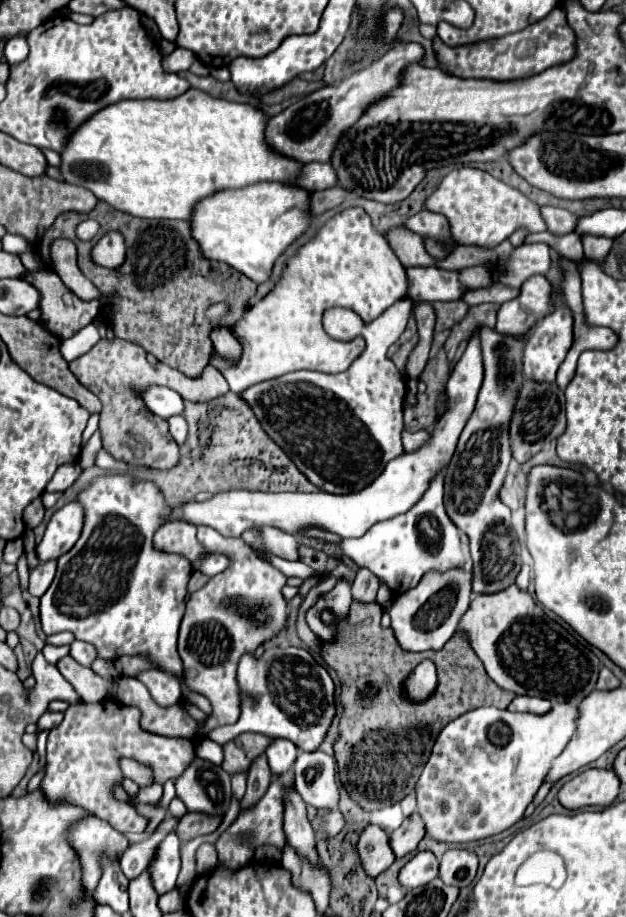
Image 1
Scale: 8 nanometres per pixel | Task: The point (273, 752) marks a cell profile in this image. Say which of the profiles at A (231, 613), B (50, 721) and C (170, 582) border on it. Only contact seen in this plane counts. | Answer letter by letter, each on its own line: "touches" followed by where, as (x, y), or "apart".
A: apart
B: apart
C: apart

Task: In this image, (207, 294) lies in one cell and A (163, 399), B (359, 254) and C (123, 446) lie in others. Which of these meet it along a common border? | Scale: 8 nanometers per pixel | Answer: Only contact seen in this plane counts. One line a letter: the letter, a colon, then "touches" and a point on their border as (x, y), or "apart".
A: apart
B: touches (241, 317)
C: touches (181, 371)

